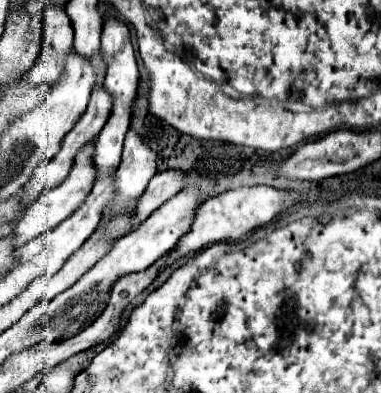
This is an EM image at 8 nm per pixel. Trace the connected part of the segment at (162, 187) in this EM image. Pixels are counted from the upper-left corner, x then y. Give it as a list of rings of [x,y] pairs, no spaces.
[[[163,171],[157,173],[145,193],[139,197],[137,209],[133,213],[133,225],[143,223],[155,209],[159,209],[163,203],[167,203],[171,197],[175,197],[183,187],[183,173],[179,171]]]

